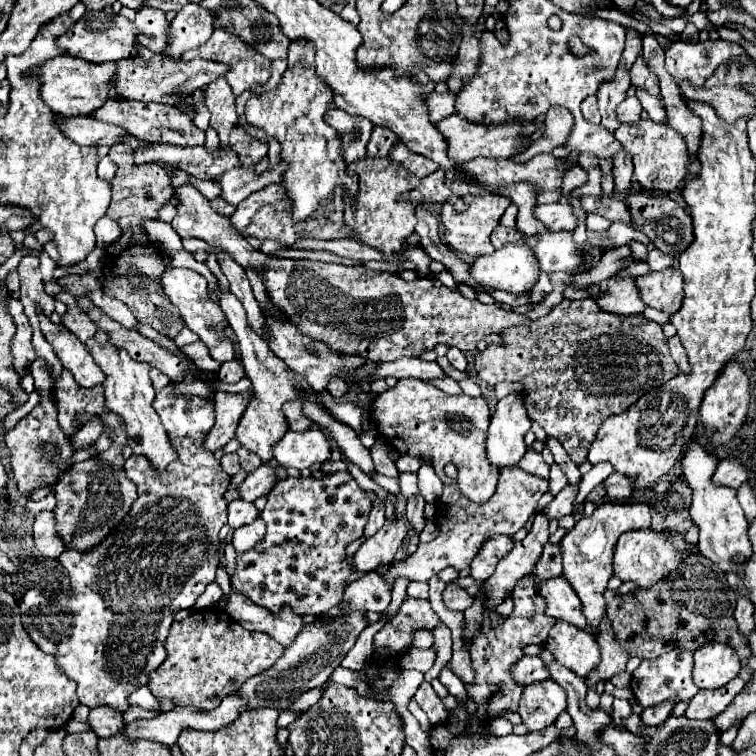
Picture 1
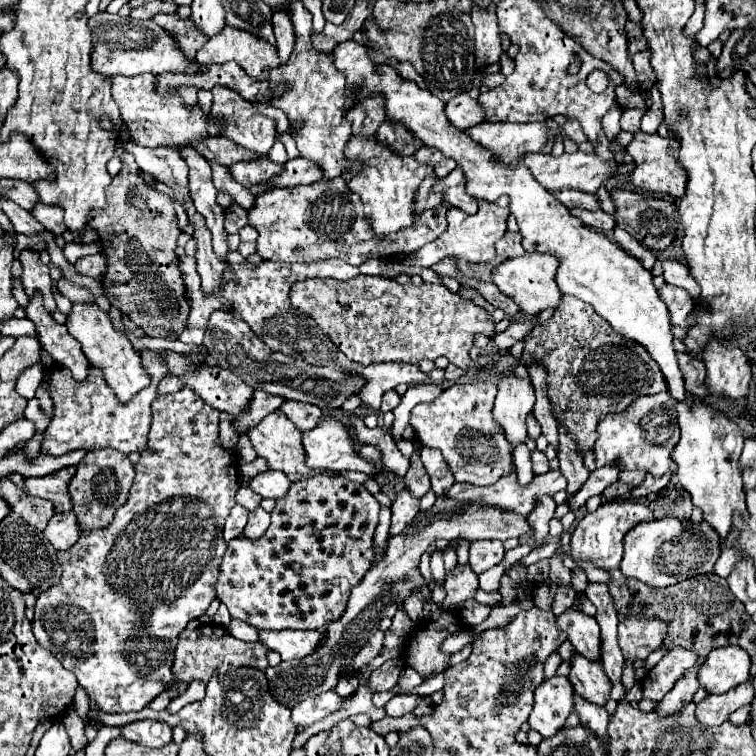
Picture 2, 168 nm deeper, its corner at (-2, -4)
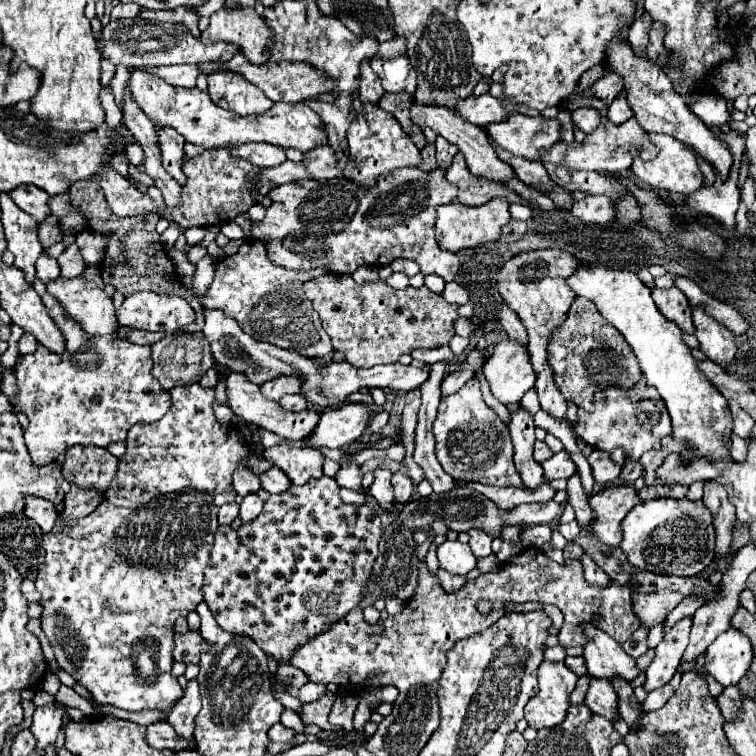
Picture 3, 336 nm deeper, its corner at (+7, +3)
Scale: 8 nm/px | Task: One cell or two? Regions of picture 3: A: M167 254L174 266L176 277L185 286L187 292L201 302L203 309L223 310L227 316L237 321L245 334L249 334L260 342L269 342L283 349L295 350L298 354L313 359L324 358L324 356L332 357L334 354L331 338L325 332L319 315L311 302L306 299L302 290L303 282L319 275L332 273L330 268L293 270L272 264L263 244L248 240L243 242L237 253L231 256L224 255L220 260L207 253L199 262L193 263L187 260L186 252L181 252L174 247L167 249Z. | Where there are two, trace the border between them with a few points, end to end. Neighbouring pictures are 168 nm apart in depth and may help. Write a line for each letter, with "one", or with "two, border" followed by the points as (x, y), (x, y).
A: two, border (219, 260), (214, 267), (212, 280), (201, 293), (193, 288), (192, 283), (196, 263)

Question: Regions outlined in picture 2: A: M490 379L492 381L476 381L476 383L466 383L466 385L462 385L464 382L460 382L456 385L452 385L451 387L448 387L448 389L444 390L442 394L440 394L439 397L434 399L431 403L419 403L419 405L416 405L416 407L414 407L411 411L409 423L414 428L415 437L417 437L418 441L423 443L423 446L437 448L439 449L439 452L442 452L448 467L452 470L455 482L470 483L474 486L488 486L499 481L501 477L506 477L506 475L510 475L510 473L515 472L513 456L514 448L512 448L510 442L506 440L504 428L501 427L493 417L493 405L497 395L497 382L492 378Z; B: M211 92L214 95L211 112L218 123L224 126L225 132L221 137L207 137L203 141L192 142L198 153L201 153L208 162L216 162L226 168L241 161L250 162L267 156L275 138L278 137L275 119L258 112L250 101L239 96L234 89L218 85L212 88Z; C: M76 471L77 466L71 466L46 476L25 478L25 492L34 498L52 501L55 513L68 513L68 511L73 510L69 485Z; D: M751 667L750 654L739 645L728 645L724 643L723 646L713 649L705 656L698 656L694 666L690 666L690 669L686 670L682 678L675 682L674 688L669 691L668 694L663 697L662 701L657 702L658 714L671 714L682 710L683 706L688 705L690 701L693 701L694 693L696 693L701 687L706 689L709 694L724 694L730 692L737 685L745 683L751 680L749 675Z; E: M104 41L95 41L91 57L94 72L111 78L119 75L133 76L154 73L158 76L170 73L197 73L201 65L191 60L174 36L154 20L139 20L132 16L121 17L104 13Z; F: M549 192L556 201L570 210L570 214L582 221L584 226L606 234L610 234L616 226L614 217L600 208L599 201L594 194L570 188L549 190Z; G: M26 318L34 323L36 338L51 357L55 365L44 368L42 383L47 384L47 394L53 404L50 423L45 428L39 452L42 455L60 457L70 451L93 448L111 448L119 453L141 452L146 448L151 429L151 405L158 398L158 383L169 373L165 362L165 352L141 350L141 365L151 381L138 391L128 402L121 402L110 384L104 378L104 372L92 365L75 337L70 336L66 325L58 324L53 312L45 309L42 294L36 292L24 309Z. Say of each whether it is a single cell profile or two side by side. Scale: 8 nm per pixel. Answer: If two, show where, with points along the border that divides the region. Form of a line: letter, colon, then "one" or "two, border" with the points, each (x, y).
A: one
B: two, border (223, 136), (225, 135), (262, 156)
C: one
D: two, border (707, 656), (697, 672), (697, 678), (701, 686)
E: one
F: two, border (599, 208), (588, 210), (575, 207), (570, 210)
G: two, border (90, 363), (87, 375), (81, 381), (76, 380), (65, 366), (59, 363), (55, 365)

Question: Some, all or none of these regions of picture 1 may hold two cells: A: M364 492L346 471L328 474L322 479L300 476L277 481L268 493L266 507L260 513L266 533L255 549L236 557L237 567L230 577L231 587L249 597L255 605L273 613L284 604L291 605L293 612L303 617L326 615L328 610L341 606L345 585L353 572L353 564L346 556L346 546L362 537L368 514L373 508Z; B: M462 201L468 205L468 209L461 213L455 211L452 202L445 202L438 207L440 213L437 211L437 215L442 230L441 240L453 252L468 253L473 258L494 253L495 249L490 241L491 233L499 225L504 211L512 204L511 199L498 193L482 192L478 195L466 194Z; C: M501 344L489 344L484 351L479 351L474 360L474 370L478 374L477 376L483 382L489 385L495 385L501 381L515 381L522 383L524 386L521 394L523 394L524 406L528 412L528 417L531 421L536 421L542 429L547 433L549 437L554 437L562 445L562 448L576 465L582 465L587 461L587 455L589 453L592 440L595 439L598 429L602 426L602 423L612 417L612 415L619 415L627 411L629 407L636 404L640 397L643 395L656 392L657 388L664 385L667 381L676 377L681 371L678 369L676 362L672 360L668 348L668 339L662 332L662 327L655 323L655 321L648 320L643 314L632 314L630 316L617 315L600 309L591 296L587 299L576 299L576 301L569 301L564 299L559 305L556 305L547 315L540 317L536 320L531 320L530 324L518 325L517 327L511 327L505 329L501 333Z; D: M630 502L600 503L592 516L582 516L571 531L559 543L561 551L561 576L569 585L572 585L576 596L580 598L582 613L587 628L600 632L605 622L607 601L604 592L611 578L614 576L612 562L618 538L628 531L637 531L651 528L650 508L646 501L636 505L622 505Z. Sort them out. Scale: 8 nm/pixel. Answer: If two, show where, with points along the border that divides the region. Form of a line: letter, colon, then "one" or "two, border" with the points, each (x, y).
A: one
B: one
C: one
D: one

